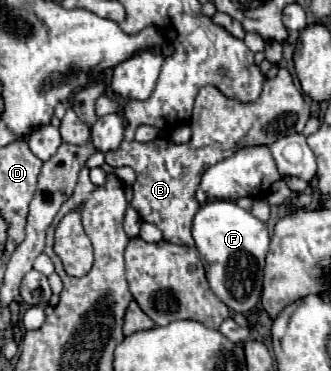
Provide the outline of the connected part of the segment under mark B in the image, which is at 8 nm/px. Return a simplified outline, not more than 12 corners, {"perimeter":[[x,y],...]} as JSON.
{"perimeter":[[280,68],[248,104],[204,86],[190,142],[124,140],[132,208],[194,246],[194,196],[212,164],[302,132],[310,110]]}

